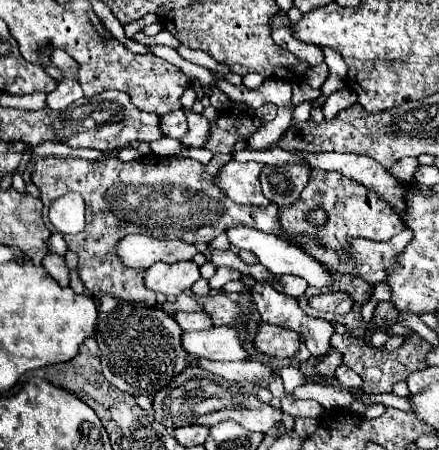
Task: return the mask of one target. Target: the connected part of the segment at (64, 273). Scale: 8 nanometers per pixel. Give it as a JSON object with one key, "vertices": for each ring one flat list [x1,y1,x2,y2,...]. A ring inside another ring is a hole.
{"vertices":[[48,255,46,259,44,259,44,269,58,281,58,285,60,287,68,287,68,283,70,283,70,277,68,277,68,267,66,267,66,261,64,261,64,257,60,257,60,255]]}

